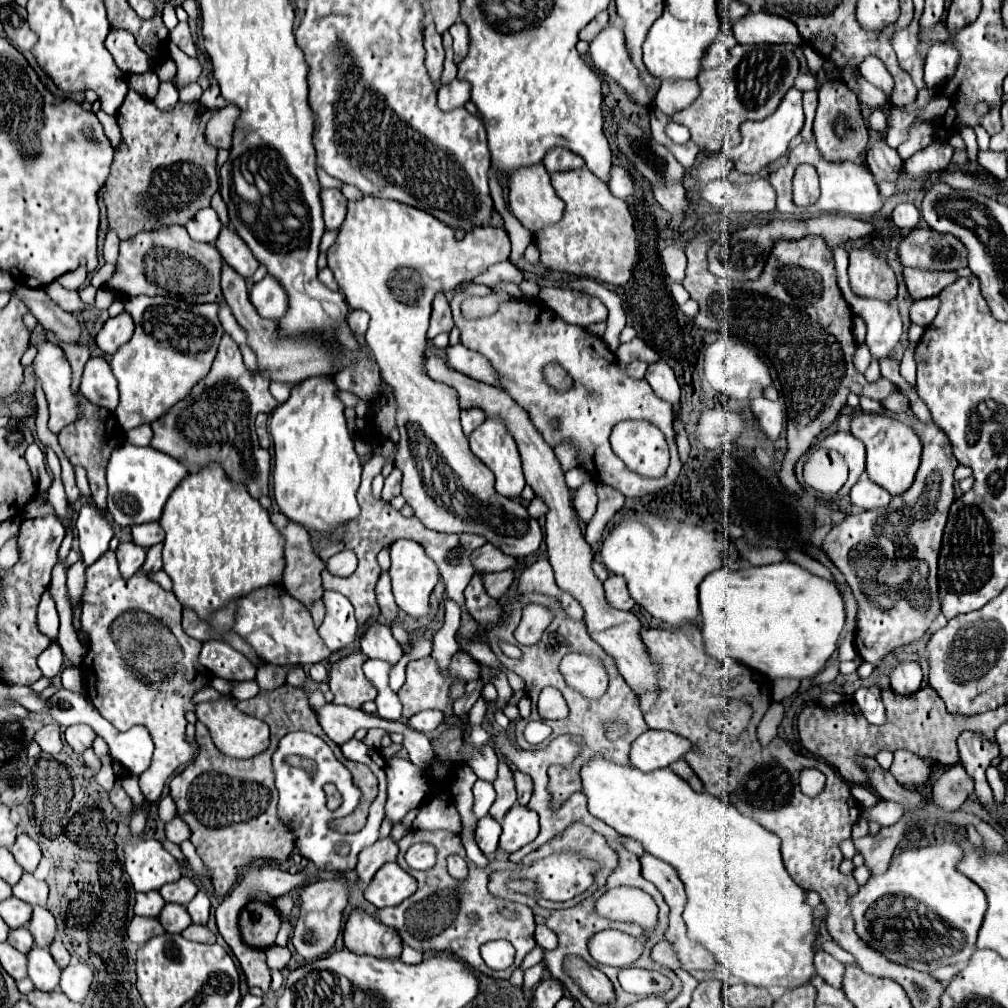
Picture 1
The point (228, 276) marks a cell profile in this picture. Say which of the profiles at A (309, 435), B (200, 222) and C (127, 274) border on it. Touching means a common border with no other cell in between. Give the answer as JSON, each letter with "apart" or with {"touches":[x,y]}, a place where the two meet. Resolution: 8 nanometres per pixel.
{"A":{"touches":[313,376]},"B":"apart","C":{"touches":[220,283]}}

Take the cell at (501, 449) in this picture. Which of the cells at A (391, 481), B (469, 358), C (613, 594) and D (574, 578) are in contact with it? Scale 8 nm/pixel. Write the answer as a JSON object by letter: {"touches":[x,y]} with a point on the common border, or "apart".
{"A":"apart","B":"apart","C":"apart","D":{"touches":[507,432]}}

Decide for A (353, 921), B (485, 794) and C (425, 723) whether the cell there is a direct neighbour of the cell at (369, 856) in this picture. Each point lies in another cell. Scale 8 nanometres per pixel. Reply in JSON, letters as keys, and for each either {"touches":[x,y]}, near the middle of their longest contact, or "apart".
{"A":"apart","B":"apart","C":"apart"}

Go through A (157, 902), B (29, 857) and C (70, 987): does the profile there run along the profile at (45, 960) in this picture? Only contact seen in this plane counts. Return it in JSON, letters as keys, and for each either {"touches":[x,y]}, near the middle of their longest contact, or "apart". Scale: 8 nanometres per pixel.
{"A":"apart","B":"apart","C":{"touches":[60,978]}}

